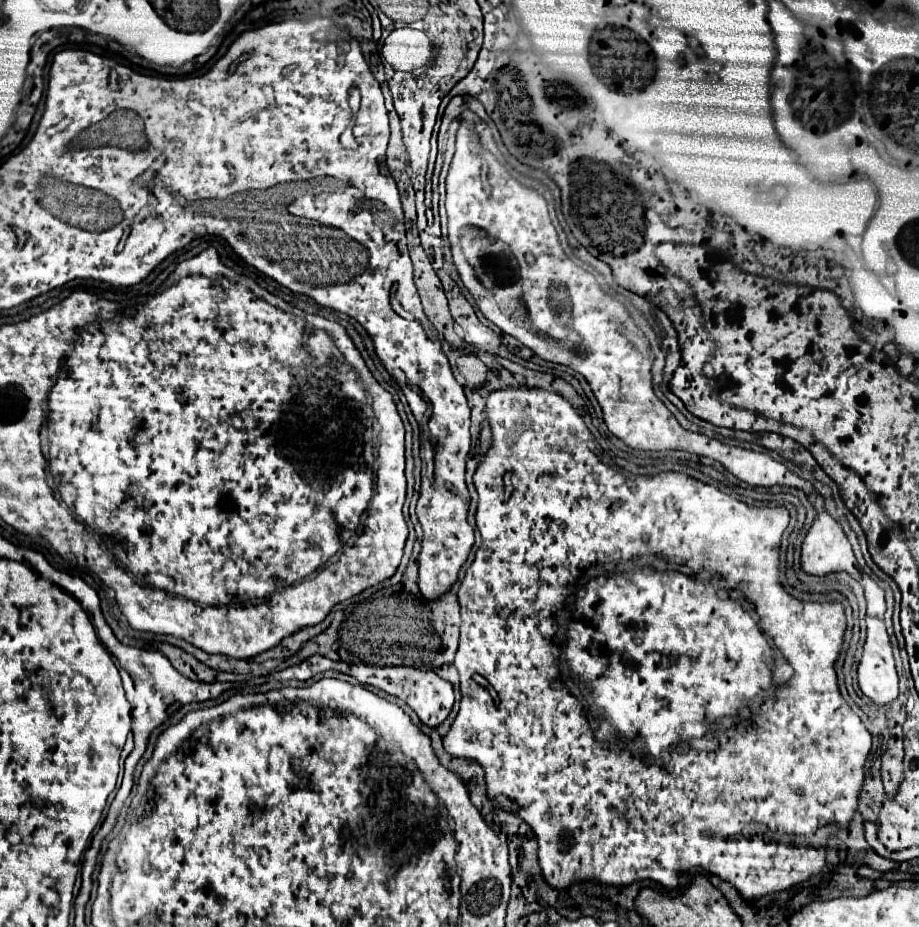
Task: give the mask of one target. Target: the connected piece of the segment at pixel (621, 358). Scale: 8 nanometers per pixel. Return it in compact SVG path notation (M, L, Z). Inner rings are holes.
M461 122L459 130L457 130L457 150L455 150L455 156L451 160L447 180L445 180L445 184L447 184L445 208L447 208L447 216L449 216L449 242L451 242L451 252L453 252L453 264L455 264L457 272L459 272L459 276L461 276L461 282L465 284L465 288L475 298L475 304L483 312L483 316L487 320L491 320L493 324L497 324L505 334L515 336L523 346L531 348L543 360L571 366L573 370L583 374L585 380L591 384L591 390L595 392L595 398L601 404L603 420L605 420L607 428L617 438L621 438L627 446L639 448L639 450L669 450L669 448L689 450L693 454L707 456L707 458L713 458L713 460L721 462L733 476L747 482L749 486L765 486L765 488L769 488L773 484L783 484L783 486L793 486L793 488L799 488L799 490L807 492L811 504L815 504L815 508L817 508L817 518L815 518L811 530L807 532L807 536L803 540L801 566L803 566L805 572L817 574L817 576L847 570L851 576L855 576L859 582L863 582L865 598L867 598L867 642L865 642L861 662L857 666L859 688L875 704L893 702L899 696L899 676L897 676L897 670L895 670L893 646L891 646L891 640L889 640L887 628L885 628L885 618L883 618L885 610L887 610L885 592L873 580L863 580L863 572L855 566L855 556L853 556L851 544L847 540L847 534L843 532L841 524L825 510L823 496L813 488L813 484L809 480L799 478L783 462L771 458L767 452L755 452L755 450L747 450L747 448L729 446L729 444L723 444L723 442L719 442L715 438L709 438L705 434L685 430L677 422L677 418L669 412L669 408L655 396L653 376L651 376L651 366L653 366L655 356L651 352L651 344L649 344L647 336L633 322L627 308L615 296L605 292L597 284L597 280L595 280L595 276L591 272L587 272L585 268L575 264L565 254L565 250L559 244L557 230L555 230L555 226L551 224L551 218L549 218L547 200L537 190L523 186L519 180L515 180L515 200L511 200L511 204L503 204L503 200L489 198L485 188L483 188L483 182L481 182L483 158L485 156L483 156L483 148L481 148L481 142L479 142L479 134L467 122ZM497 292L503 292L501 302L505 302L505 300L511 302L515 298L515 322L511 322L511 318L507 318L507 304L497 302Z

